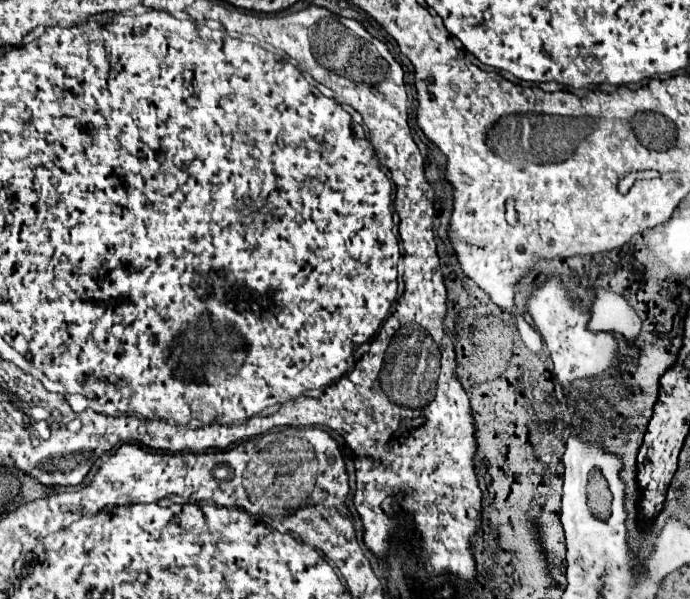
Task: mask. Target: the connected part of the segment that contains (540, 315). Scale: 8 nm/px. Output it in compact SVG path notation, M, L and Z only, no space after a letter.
M559 276L547 278L547 282L539 288L531 290L527 310L533 316L535 328L543 336L545 346L551 352L555 374L559 382L563 384L565 392L569 390L569 384L573 384L579 378L595 378L597 374L607 372L613 366L615 352L617 352L617 340L611 334L605 332L589 332L589 310L579 310L573 302L569 302L569 296L561 284Z

